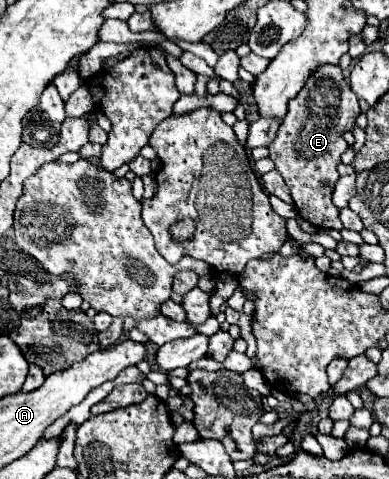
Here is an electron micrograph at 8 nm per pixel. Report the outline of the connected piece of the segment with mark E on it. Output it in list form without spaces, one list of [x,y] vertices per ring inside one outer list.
[[[323,66],[313,74],[309,84],[305,84],[301,94],[289,102],[285,120],[275,140],[267,146],[269,158],[275,162],[275,170],[283,176],[297,212],[321,230],[343,228],[339,208],[331,202],[331,192],[339,180],[337,164],[349,146],[341,134],[355,126],[357,116],[359,102],[347,80],[343,80],[343,70],[339,66]]]

